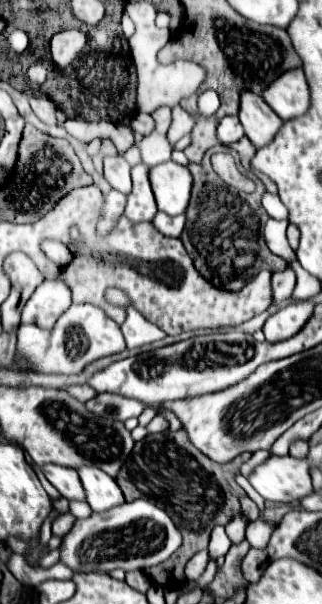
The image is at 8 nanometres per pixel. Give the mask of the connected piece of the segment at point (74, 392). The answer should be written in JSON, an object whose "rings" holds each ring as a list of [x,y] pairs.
{"rings":[[[68,385],[68,387],[64,387],[64,391],[68,391],[72,397],[76,397],[82,403],[96,395],[96,391],[90,385]]]}

